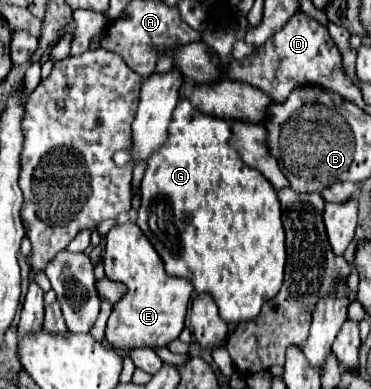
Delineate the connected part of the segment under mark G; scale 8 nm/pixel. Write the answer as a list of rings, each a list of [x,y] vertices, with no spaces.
[[[180,100],[170,128],[168,128],[168,140],[162,144],[162,148],[152,154],[148,158],[148,166],[142,178],[142,206],[138,210],[138,226],[142,228],[142,232],[146,234],[146,238],[150,240],[150,244],[154,246],[154,250],[160,254],[164,268],[170,276],[174,278],[188,278],[194,286],[194,292],[198,294],[210,294],[220,310],[220,318],[228,324],[236,324],[236,322],[248,322],[252,318],[256,318],[256,314],[260,314],[260,308],[264,304],[264,300],[274,298],[284,282],[284,266],[286,266],[286,246],[284,246],[284,228],[282,228],[282,220],[280,220],[280,202],[276,198],[276,190],[272,188],[272,184],[254,168],[246,166],[240,156],[236,154],[236,150],[232,150],[228,146],[228,138],[230,138],[230,124],[226,120],[196,112],[188,100]]]

